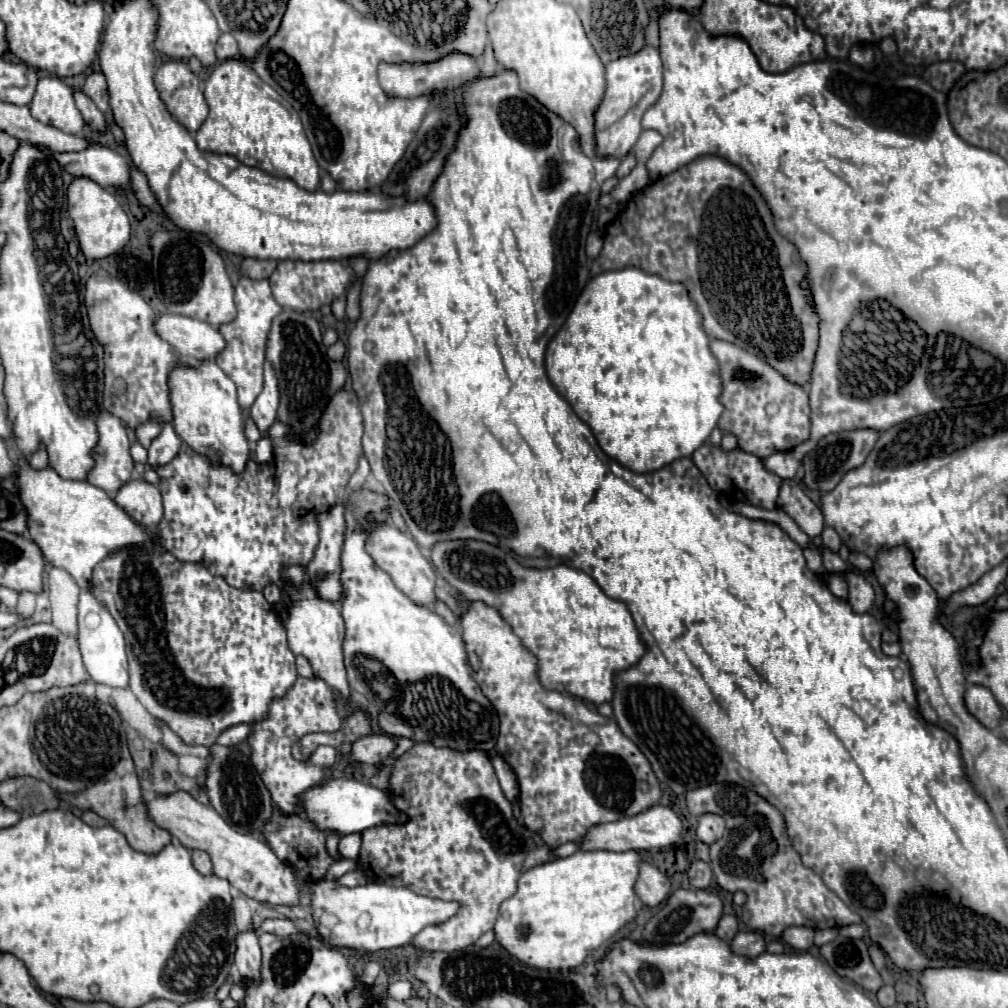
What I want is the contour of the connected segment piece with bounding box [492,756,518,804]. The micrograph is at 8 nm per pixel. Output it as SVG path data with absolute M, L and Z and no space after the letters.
M500 756L492 758L492 766L494 766L494 772L498 776L504 796L508 798L508 802L516 804L518 802L518 784L516 784L516 776L514 776L512 768L508 768L508 764Z

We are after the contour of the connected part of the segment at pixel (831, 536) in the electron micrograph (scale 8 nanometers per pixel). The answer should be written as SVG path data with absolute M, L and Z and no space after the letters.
M830 526L824 528L824 532L822 532L822 542L824 542L824 546L828 546L832 552L838 552L838 548L840 548L840 536L838 536L838 532L836 532L834 528L830 528Z

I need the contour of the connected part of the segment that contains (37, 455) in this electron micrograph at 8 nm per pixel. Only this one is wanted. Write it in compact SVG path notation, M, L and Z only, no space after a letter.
M38 448L38 452L34 452L30 458L28 458L28 464L30 468L34 470L44 470L48 466L48 456L44 452L44 448Z

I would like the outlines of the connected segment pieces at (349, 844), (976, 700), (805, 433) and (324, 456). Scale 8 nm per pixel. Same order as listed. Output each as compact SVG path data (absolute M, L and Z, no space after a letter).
M354 832L354 834L344 834L344 836L340 838L338 852L340 852L340 856L342 856L342 858L358 860L360 844L362 844L362 834L358 834L358 832Z
M968 686L966 690L966 708L972 716L976 716L988 730L996 730L1002 718L1002 708L994 700L992 692L984 686Z
M710 340L710 348L720 362L724 384L720 400L726 410L718 420L718 426L722 432L736 434L738 446L744 452L766 458L778 450L790 450L810 436L808 392L802 386L788 382L772 366L730 342Z
M346 390L338 392L338 394L330 400L330 404L328 404L328 408L326 408L326 412L324 412L324 416L322 416L322 420L320 420L320 428L322 428L322 432L320 432L316 444L312 444L312 446L302 446L298 440L292 440L292 438L288 436L290 430L288 430L284 424L274 422L274 426L270 428L270 438L272 438L272 446L274 446L274 454L276 454L276 466L274 466L274 464L268 464L268 466L264 466L264 468L260 470L260 466L258 466L254 460L250 460L248 466L246 466L246 470L244 470L242 474L234 474L230 468L224 468L224 466L212 466L212 462L210 462L208 458L204 458L202 454L196 454L188 444L182 444L178 456L176 456L170 464L166 464L164 468L158 468L158 470L156 470L156 472L160 474L160 478L162 478L158 488L160 488L162 498L164 498L164 518L162 518L162 522L156 526L156 532L160 534L160 544L162 544L170 554L174 554L180 562L202 562L202 564L206 564L206 568L208 568L212 574L222 576L222 578L224 578L230 586L234 586L234 588L262 590L268 582L282 584L280 574L278 574L278 570L280 570L282 564L302 564L302 566L306 566L306 564L310 562L312 552L314 552L314 548L316 548L316 544L318 544L316 514L318 514L322 508L328 510L330 506L334 506L334 504L338 504L338 502L342 502L342 500L346 498L346 484L348 484L350 476L356 472L356 468L358 468L358 458L364 454L362 444L360 444L362 428L364 428L364 426L362 426L362 414L360 414L360 408L358 408L358 398L356 398L356 394L354 394L354 392L346 392Z

